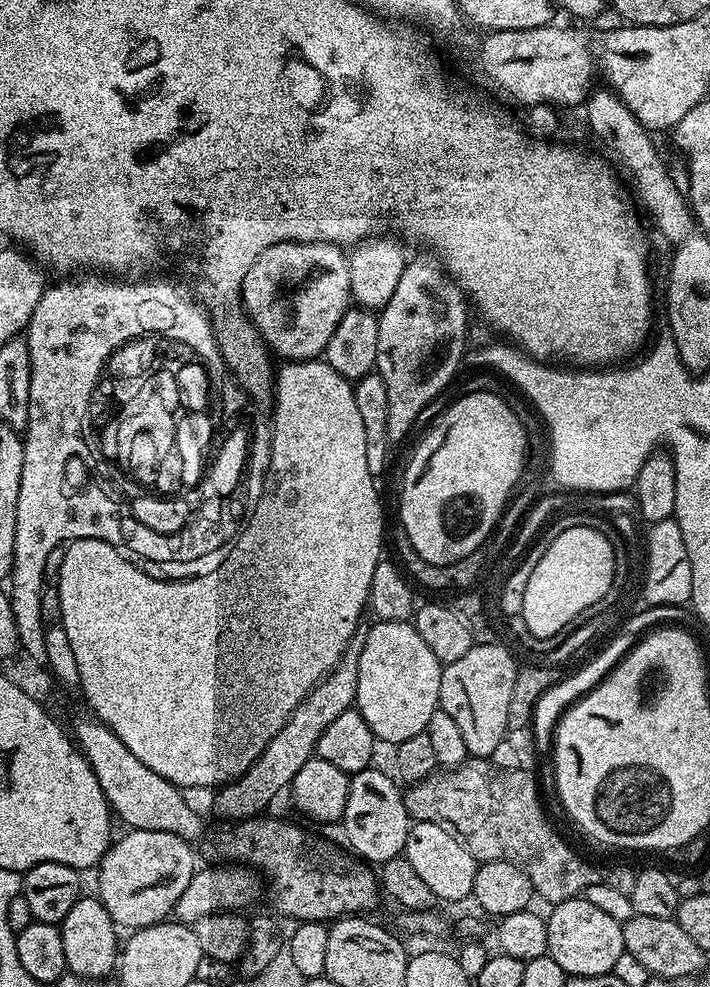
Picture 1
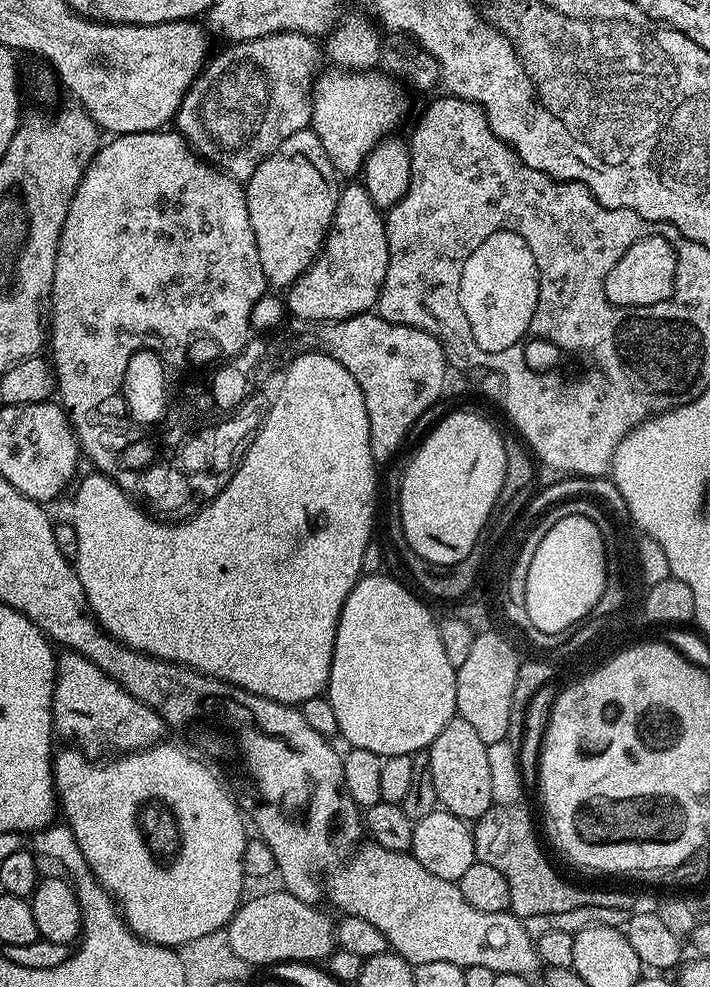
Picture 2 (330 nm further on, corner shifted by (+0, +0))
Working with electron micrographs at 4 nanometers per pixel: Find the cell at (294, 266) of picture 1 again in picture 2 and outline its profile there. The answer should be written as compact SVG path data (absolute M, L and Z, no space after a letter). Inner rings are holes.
M311 127L290 134L290 138L283 140L278 150L265 158L258 170L254 170L246 182L246 206L250 210L250 226L254 226L254 242L258 242L258 258L262 258L264 276L273 289L291 288L292 283L316 260L332 228L341 187L341 177L330 162L318 134Z

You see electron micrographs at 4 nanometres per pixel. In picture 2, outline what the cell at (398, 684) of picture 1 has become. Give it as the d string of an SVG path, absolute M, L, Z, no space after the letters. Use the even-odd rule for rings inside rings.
M385 574L361 575L354 586L354 590L350 590L350 594L342 606L342 614L340 615L338 630L336 631L336 641L334 642L334 658L330 666L330 678L328 679L328 687L326 689L326 699L330 702L330 706L334 706L334 715L338 717L338 726L340 727L339 735L341 737L344 736L344 740L348 743L348 746L361 748L362 750L370 750L374 754L385 758L389 756L412 756L415 753L425 751L428 745L434 742L434 738L438 738L438 734L442 734L446 722L450 722L452 717L457 715L457 668L452 665L450 658L446 658L446 649L442 646L440 625L437 617L432 617L431 610L428 609L406 585L399 584L392 576L384 575Z

